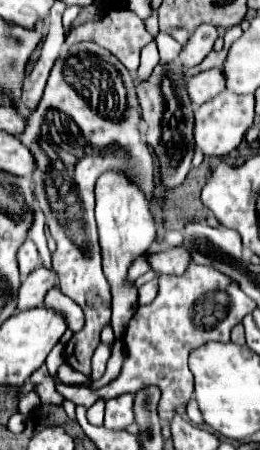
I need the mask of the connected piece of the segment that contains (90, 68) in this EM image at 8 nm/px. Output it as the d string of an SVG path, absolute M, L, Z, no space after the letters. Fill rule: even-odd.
M94 42L62 46L52 66L44 96L26 122L20 140L36 160L32 174L34 196L58 248L52 254L60 288L84 312L84 328L64 348L64 360L90 376L90 358L100 344L100 330L110 322L110 284L102 272L102 256L94 220L94 184L104 170L122 170L146 190L152 200L154 182L160 180L156 156L140 142L140 106L134 78L110 50Z

